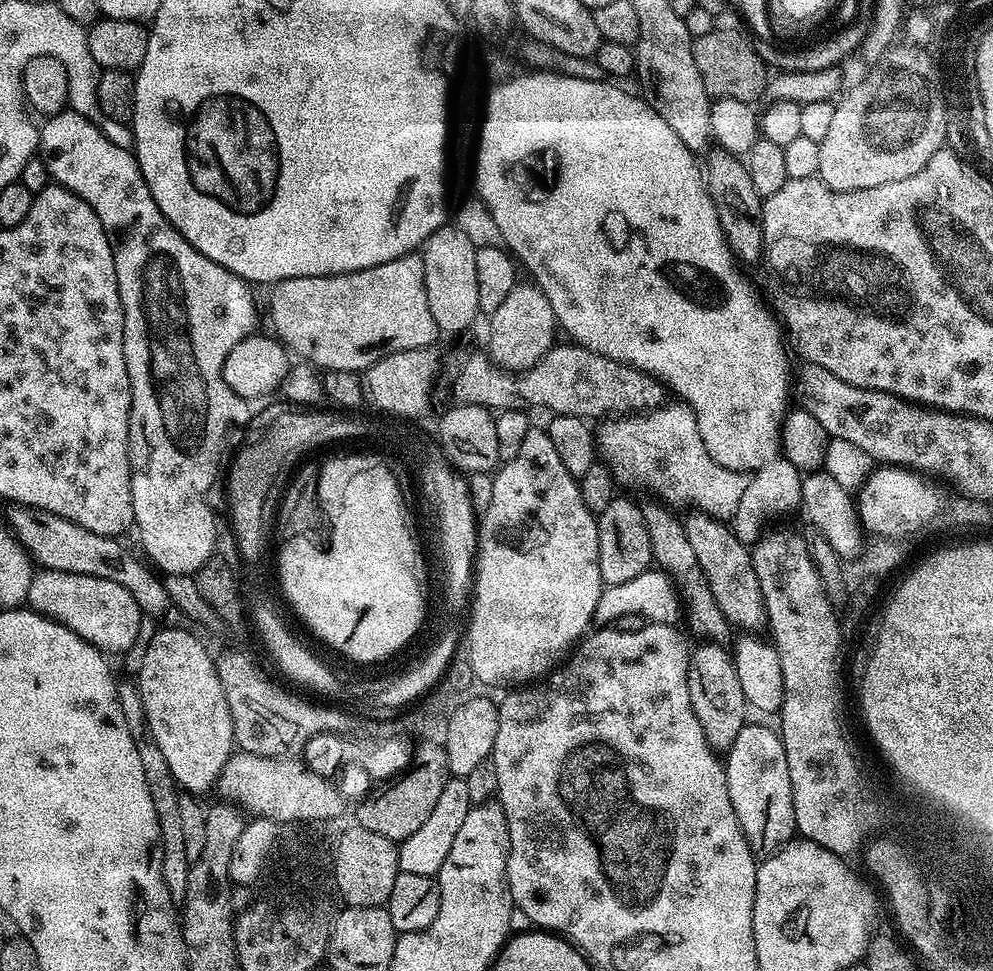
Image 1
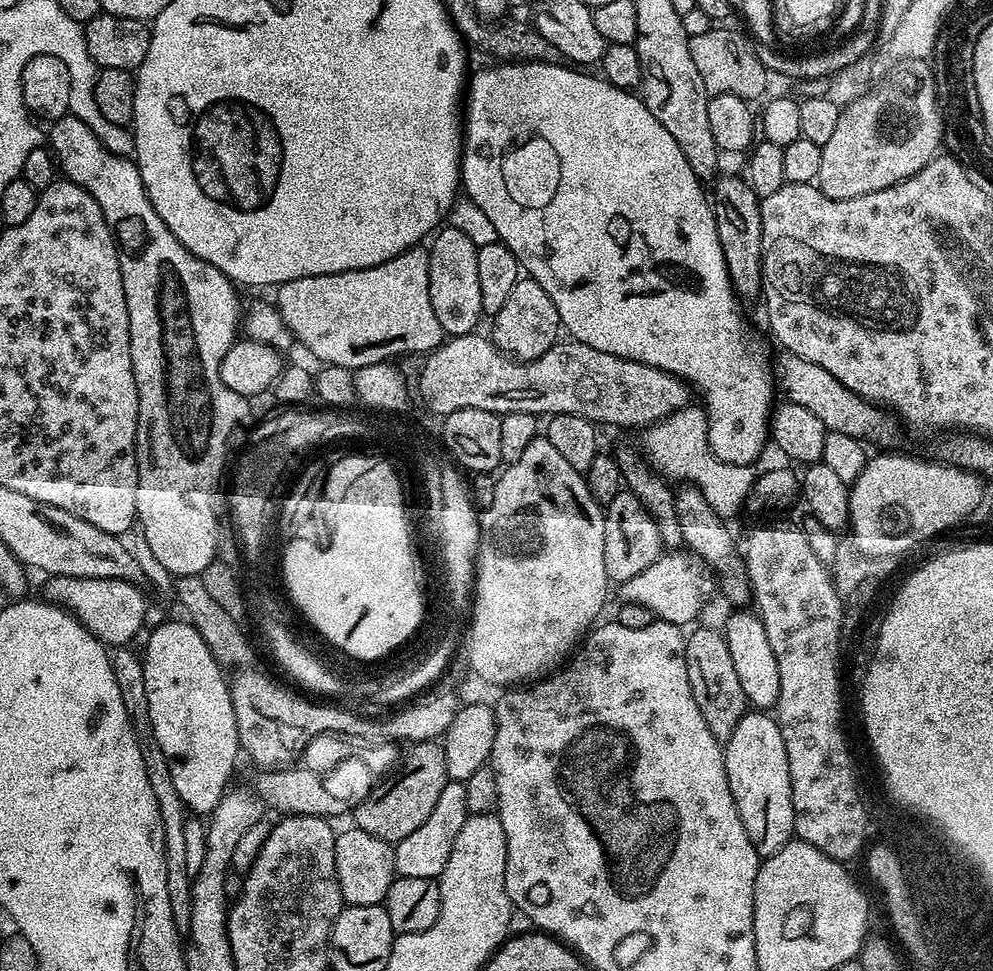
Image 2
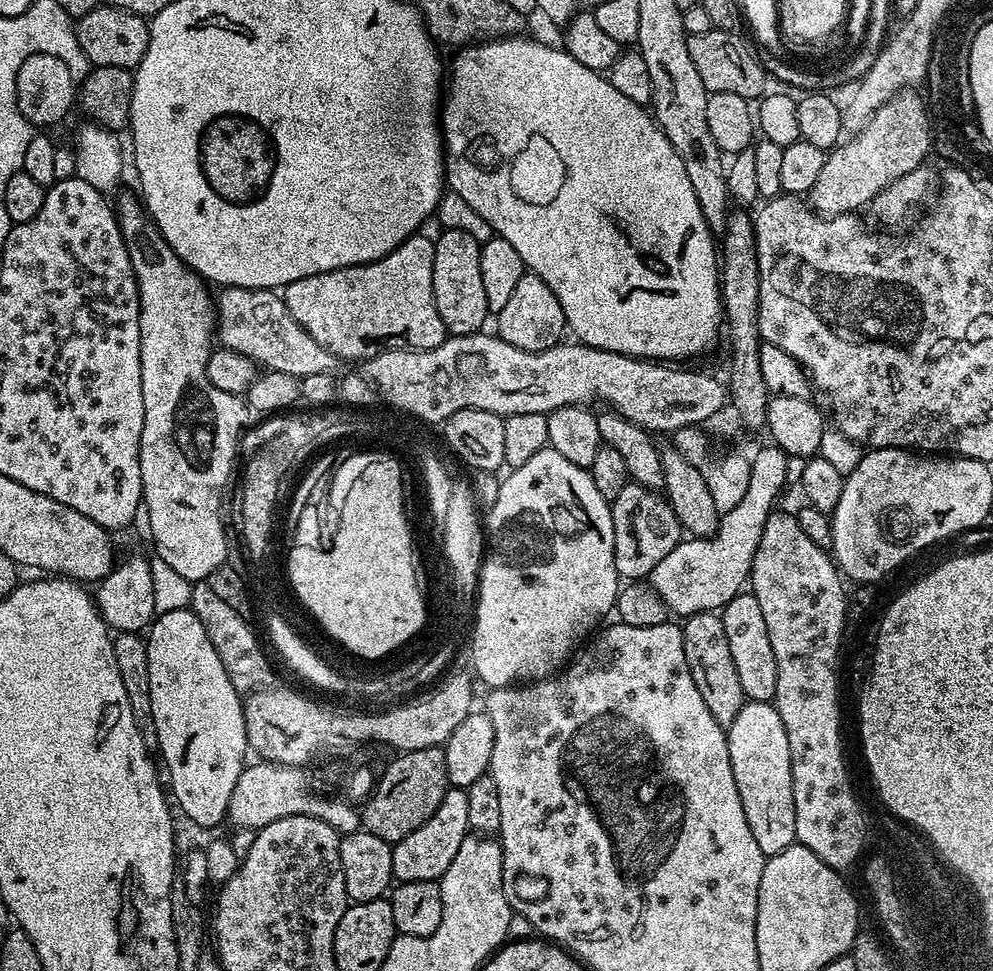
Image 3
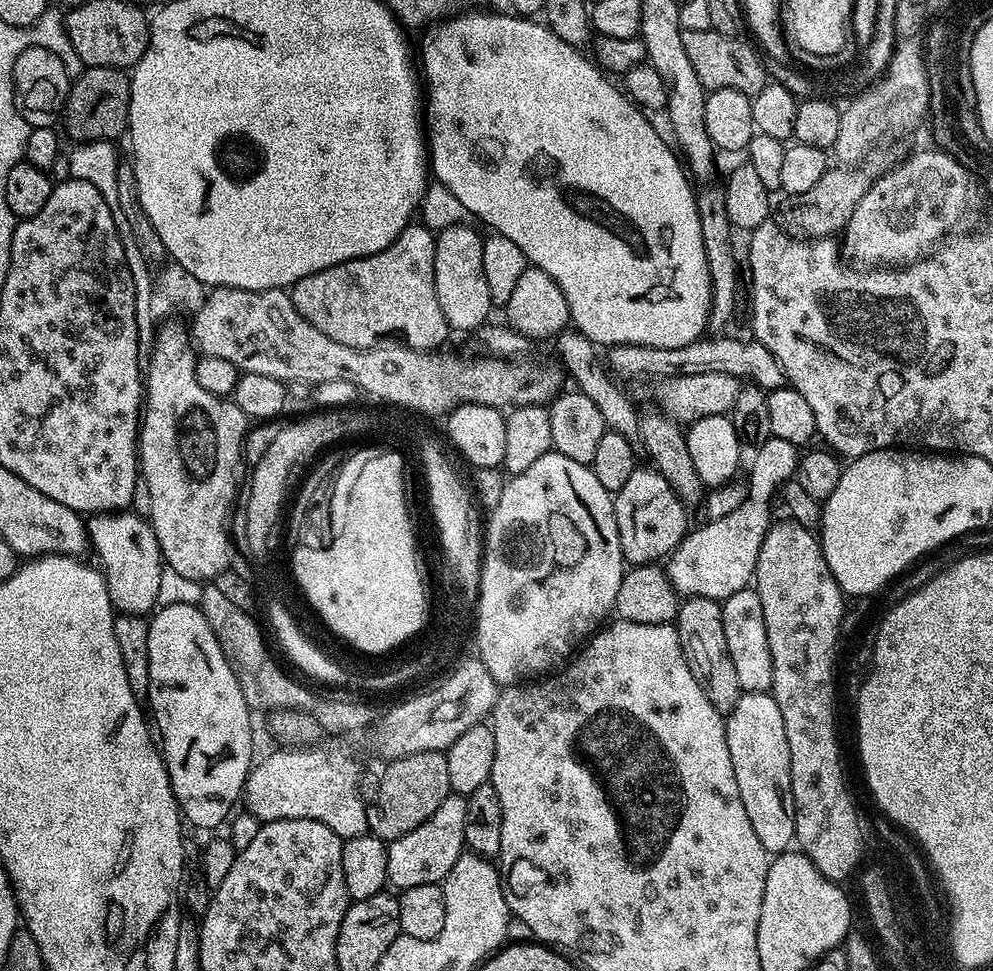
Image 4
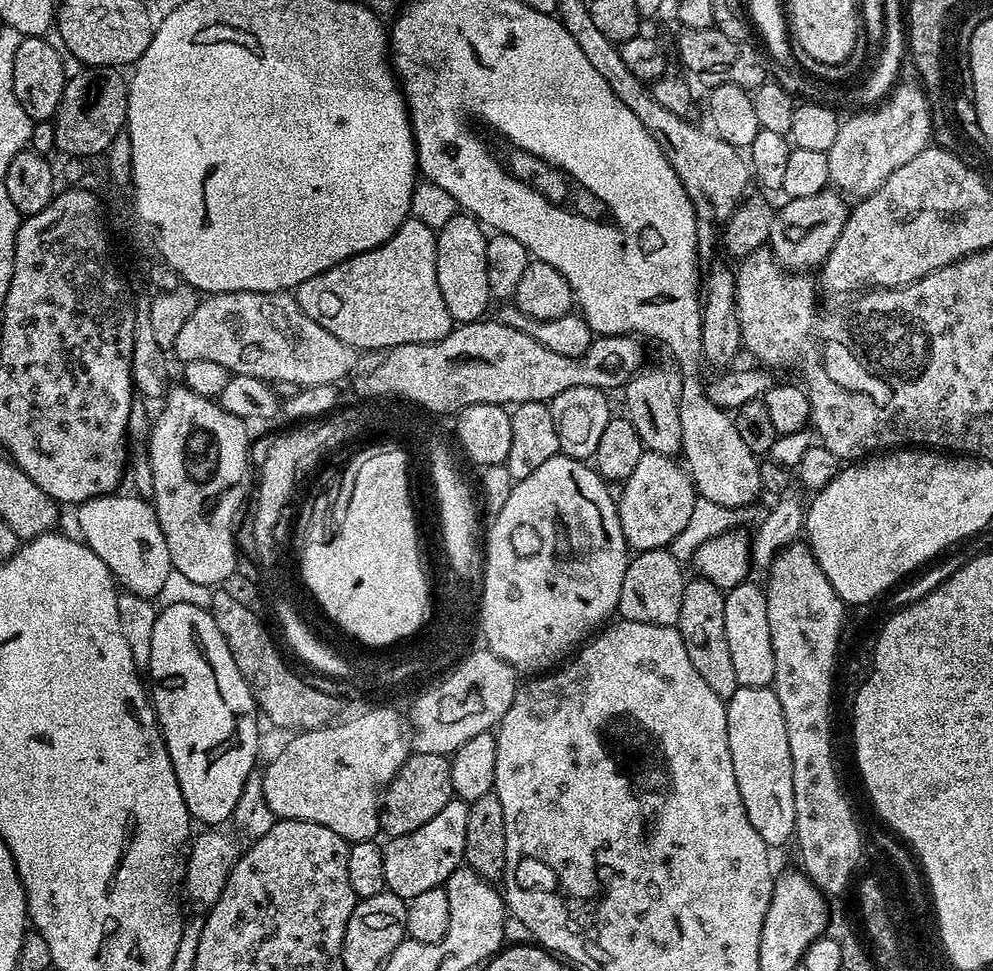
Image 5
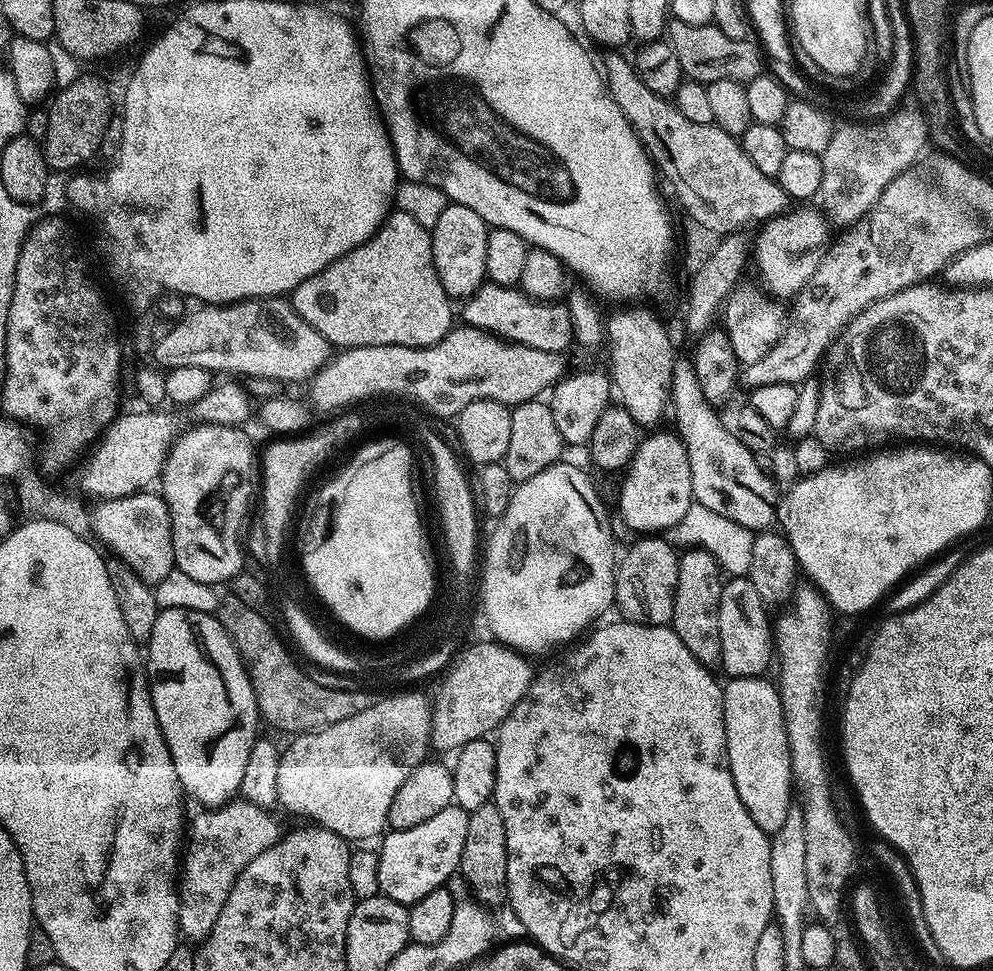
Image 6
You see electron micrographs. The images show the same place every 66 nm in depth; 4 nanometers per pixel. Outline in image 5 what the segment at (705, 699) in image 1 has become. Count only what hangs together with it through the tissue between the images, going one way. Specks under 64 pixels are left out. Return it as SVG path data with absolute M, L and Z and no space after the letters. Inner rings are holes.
M689 579L682 594L678 631L686 646L686 654L690 654L690 662L694 662L694 670L702 674L706 686L721 698L734 695L738 685L731 664L730 646L726 646L726 606L722 589L708 580Z

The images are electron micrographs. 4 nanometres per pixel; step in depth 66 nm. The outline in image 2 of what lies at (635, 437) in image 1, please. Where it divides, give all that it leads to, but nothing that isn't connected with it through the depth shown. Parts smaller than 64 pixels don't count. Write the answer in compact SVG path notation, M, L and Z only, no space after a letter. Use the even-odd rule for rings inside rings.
M703 407L680 408L657 424L647 425L642 435L644 437L641 438L639 447L644 459L652 465L652 471L660 473L668 482L684 480L680 482L694 486L695 491L700 492L702 498L706 498L706 502L712 504L712 509L721 518L739 514L748 492L750 496L753 491L758 479L757 473L752 473L753 469L746 464L722 462L712 453Z

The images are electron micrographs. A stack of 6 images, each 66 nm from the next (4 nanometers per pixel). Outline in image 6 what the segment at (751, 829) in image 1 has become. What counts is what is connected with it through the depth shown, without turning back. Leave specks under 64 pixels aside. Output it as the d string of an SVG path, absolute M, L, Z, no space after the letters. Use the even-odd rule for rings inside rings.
M738 676L727 681L724 690L724 729L726 730L726 746L728 747L728 769L732 771L734 786L738 790L738 798L742 798L742 806L758 822L763 832L776 832L786 822L786 814L794 807L794 777L792 775L792 759L788 735L784 725L784 711L780 701L780 689L768 678L759 676Z

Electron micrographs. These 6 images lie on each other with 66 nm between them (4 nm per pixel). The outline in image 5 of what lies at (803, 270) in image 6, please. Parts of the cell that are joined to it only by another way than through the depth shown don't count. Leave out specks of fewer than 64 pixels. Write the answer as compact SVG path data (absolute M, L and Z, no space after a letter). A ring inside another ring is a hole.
M835 190L810 194L810 198L788 200L774 211L767 247L785 270L810 270L808 268L814 264L823 265L846 226L849 211L849 201Z

